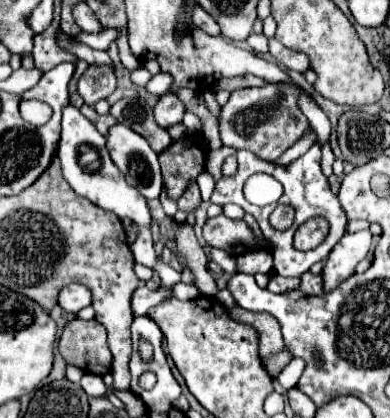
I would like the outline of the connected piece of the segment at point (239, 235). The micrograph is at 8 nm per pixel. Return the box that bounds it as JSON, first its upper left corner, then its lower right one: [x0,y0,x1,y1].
[203,215,270,255]

